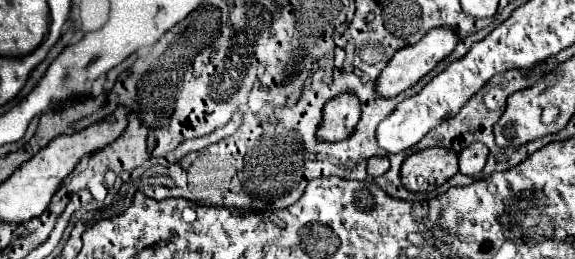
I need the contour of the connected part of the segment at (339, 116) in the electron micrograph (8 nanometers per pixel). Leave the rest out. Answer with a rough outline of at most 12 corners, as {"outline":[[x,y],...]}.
{"outline":[[344,92],[324,108],[318,138],[348,138],[360,120],[360,100]]}

